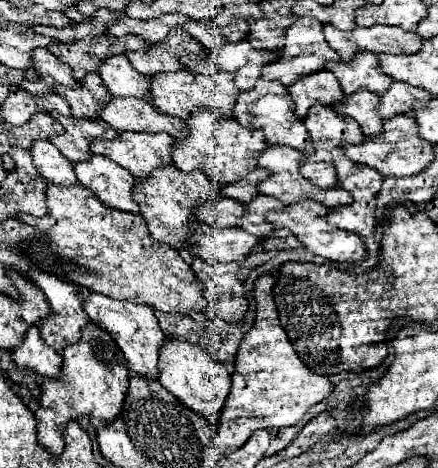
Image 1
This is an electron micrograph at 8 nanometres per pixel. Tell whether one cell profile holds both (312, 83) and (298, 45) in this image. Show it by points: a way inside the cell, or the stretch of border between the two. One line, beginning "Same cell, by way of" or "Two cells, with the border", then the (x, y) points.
Two cells, with the border (287, 88), (294, 84), (295, 80), (301, 76), (326, 69)

